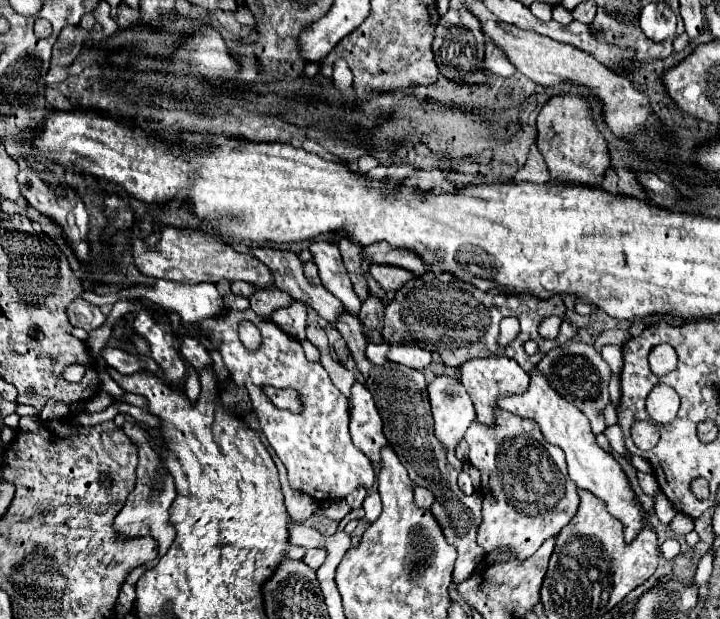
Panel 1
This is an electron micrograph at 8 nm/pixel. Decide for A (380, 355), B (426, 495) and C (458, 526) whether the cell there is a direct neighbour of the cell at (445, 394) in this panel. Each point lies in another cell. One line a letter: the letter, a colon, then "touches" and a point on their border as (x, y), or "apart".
A: apart
B: apart
C: touches (434, 432)

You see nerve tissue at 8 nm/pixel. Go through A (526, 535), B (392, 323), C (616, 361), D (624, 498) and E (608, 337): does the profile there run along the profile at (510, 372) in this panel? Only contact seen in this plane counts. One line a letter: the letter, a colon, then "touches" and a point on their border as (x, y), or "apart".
A: touches (488, 423)
B: touches (516, 361)
C: apart
D: touches (514, 393)
E: apart

